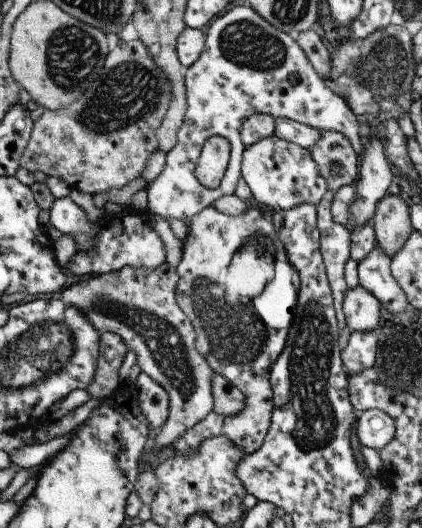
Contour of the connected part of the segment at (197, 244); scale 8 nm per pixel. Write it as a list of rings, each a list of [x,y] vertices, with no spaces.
[[[253,202],[249,203],[248,210],[236,216],[209,206],[194,215],[188,227],[189,233],[183,241],[183,255],[176,267],[180,277],[175,290],[176,300],[192,321],[197,351],[215,374],[225,376],[229,382],[238,386],[245,396],[245,407],[239,413],[228,416],[211,411],[205,419],[188,429],[173,445],[184,456],[194,456],[202,442],[217,436],[228,437],[229,441],[249,455],[263,445],[270,428],[274,408],[270,369],[285,347],[287,328],[293,321],[299,290],[296,269],[289,261],[285,246],[278,239],[271,213]]]

